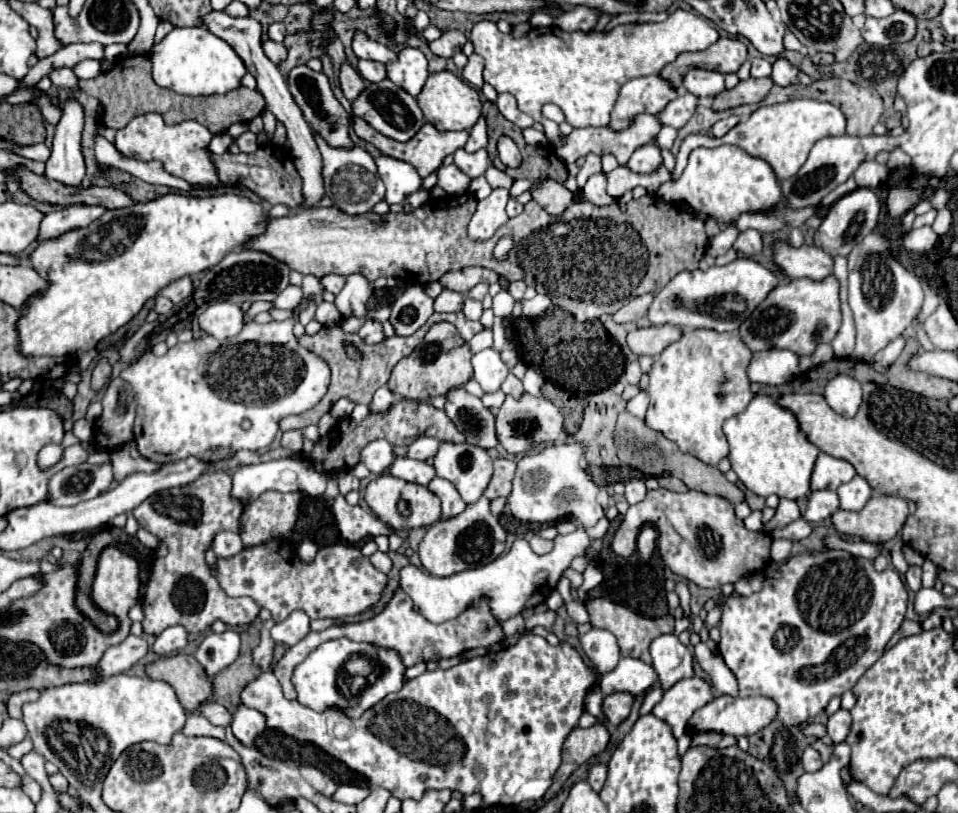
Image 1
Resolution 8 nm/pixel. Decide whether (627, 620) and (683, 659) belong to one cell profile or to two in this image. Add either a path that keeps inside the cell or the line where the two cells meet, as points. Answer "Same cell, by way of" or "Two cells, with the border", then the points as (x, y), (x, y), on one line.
Two cells, with the border (652, 664), (650, 654), (651, 643), (661, 635), (674, 633)

